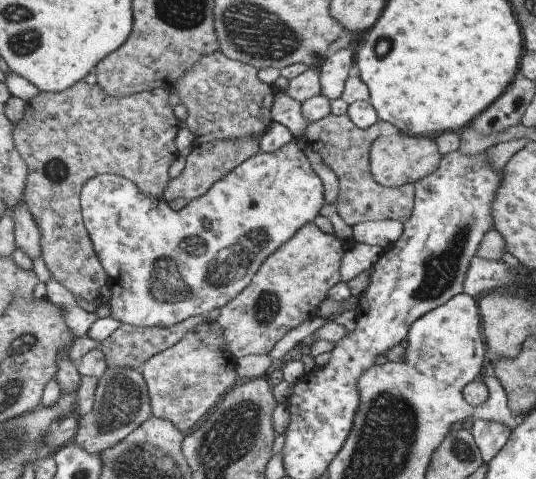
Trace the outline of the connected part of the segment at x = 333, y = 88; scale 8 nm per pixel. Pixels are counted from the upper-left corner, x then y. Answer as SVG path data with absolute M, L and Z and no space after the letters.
M354 44L346 49L334 52L324 59L319 66L321 71L322 94L329 100L335 100L342 97L345 90L346 80L350 77L350 69L356 56L354 57Z

